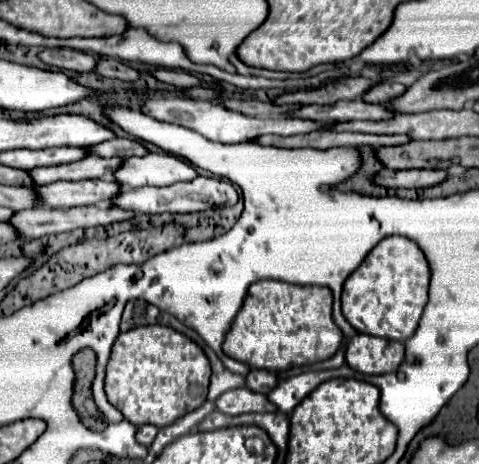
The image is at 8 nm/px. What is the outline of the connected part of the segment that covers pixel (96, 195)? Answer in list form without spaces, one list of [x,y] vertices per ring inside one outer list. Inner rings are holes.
[[[79,180],[79,182],[53,182],[47,186],[33,186],[37,198],[43,206],[61,208],[59,204],[87,206],[87,204],[107,204],[119,192],[115,182],[105,180]]]

